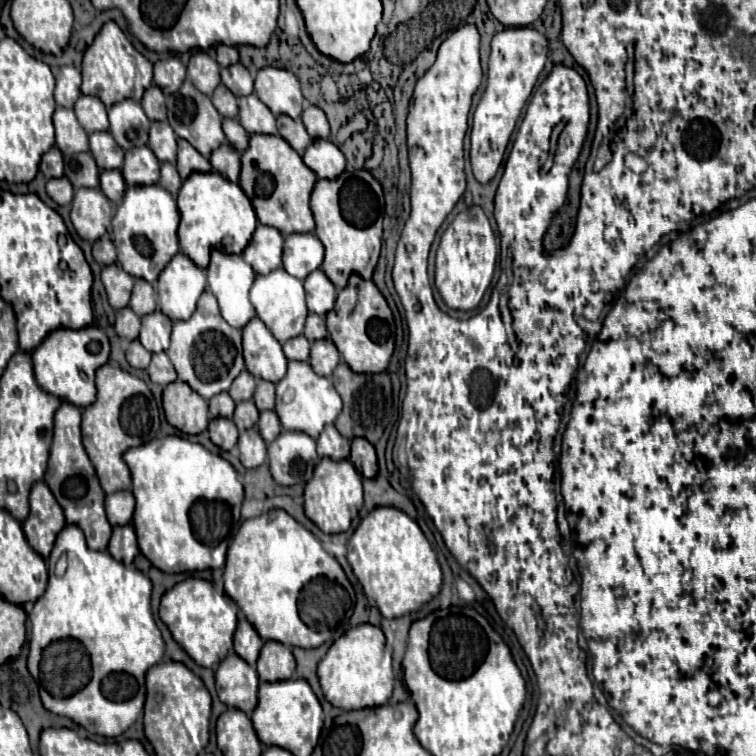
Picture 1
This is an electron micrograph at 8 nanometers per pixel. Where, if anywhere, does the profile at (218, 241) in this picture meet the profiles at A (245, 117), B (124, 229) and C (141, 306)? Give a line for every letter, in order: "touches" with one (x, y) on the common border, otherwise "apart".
A: apart
B: touches (179, 223)
C: apart

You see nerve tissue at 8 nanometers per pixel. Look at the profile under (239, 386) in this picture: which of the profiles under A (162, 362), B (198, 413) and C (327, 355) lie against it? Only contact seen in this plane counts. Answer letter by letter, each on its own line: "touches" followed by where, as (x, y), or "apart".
A: apart
B: apart
C: apart

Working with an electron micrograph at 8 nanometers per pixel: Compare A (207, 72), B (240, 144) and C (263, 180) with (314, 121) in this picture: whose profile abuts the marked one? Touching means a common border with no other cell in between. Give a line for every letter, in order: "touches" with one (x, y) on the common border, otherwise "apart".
A: apart
B: apart
C: apart

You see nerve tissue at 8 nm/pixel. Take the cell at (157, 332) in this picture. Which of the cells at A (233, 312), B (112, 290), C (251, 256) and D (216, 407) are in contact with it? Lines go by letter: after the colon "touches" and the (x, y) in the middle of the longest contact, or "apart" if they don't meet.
A: apart
B: apart
C: apart
D: apart

